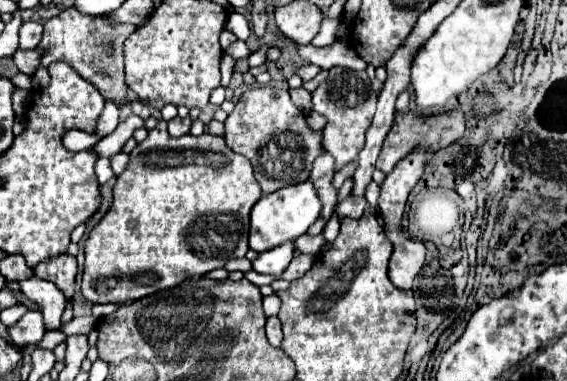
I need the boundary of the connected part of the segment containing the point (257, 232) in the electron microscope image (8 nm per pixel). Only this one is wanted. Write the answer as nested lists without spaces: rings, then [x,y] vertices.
[[[309,180],[295,186],[285,186],[273,194],[263,194],[261,200],[251,210],[249,248],[255,252],[265,252],[287,240],[299,238],[319,218],[319,212],[321,212],[321,202]]]

